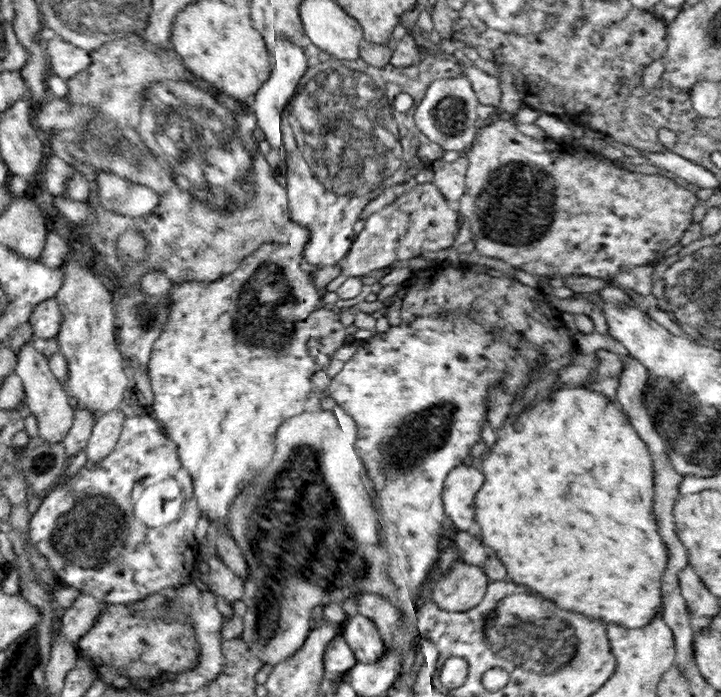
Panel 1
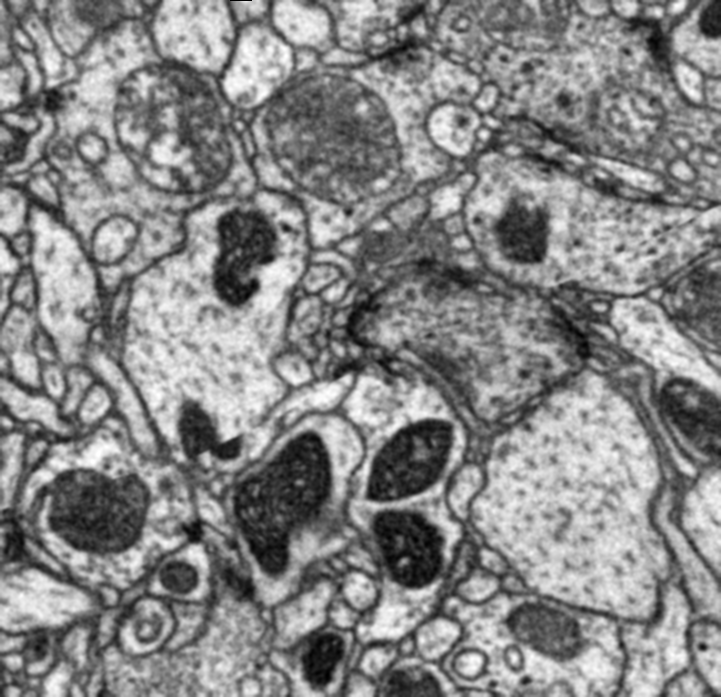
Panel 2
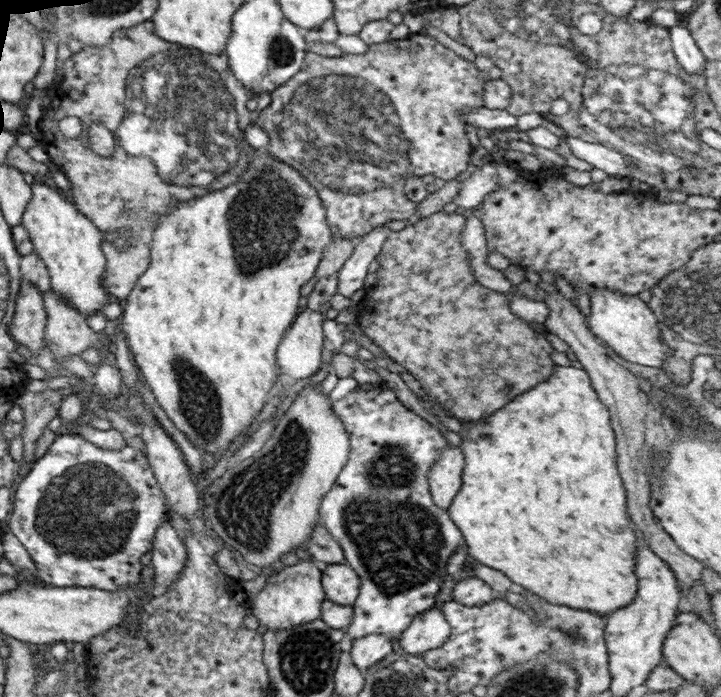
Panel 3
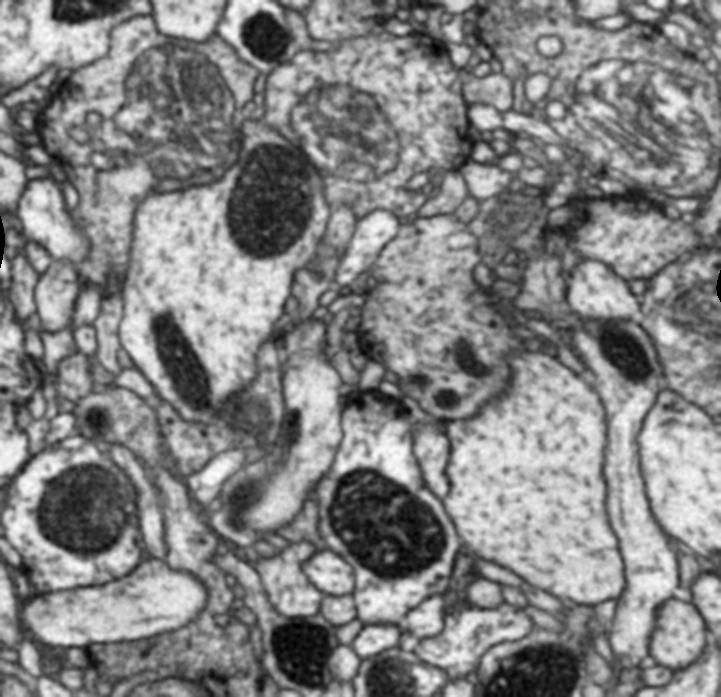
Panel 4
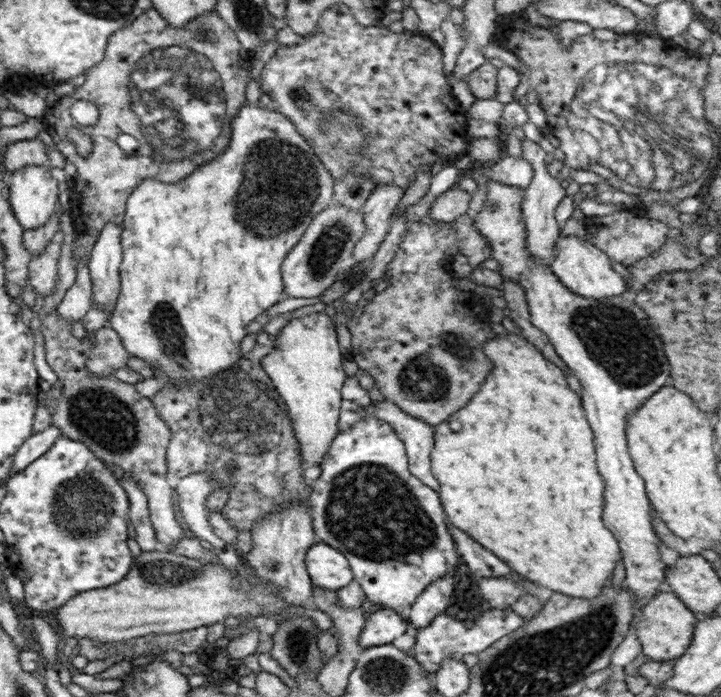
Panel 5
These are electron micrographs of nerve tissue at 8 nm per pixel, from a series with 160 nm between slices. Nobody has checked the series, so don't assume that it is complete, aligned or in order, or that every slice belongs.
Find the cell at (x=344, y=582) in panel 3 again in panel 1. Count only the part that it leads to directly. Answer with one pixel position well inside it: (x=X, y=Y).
(x=366, y=642)

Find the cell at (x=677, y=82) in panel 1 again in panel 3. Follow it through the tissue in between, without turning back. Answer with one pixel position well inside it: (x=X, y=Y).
(x=720, y=25)

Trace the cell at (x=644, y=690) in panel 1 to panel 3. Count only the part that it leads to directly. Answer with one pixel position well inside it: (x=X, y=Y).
(x=634, y=635)

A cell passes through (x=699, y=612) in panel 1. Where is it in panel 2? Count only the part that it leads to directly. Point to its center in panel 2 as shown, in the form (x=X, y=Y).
(x=703, y=587)

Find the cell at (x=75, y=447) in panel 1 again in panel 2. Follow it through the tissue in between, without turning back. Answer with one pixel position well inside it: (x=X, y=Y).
(x=79, y=379)

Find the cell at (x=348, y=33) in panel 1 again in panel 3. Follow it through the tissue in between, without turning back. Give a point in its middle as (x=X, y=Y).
(x=303, y=1)

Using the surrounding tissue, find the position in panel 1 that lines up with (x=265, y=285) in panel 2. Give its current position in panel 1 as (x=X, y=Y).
(x=286, y=306)

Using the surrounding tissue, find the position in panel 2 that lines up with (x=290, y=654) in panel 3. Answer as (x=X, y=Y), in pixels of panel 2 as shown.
(x=301, y=650)

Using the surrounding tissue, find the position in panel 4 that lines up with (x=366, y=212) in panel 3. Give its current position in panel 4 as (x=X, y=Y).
(x=366, y=212)

